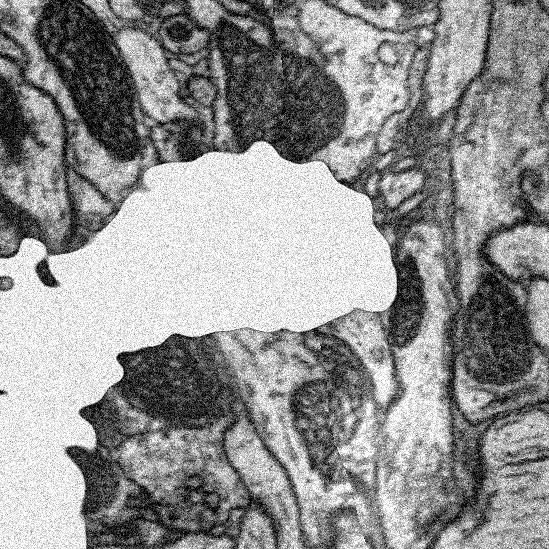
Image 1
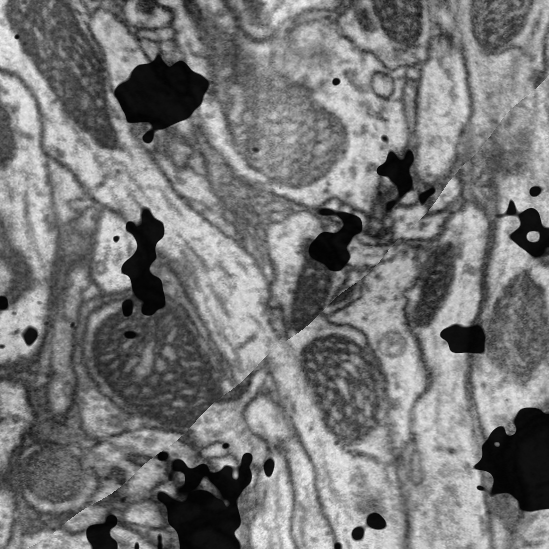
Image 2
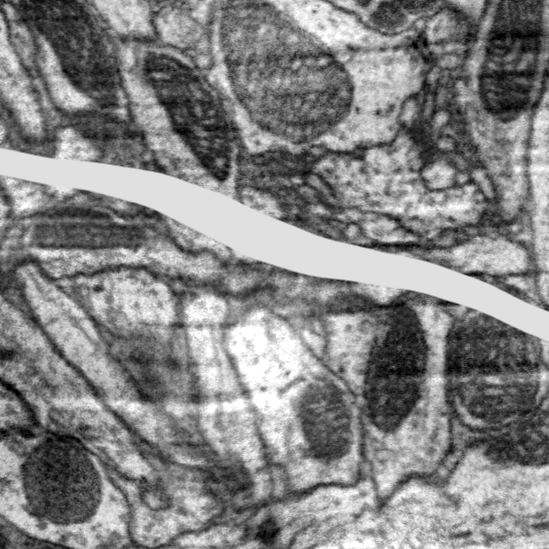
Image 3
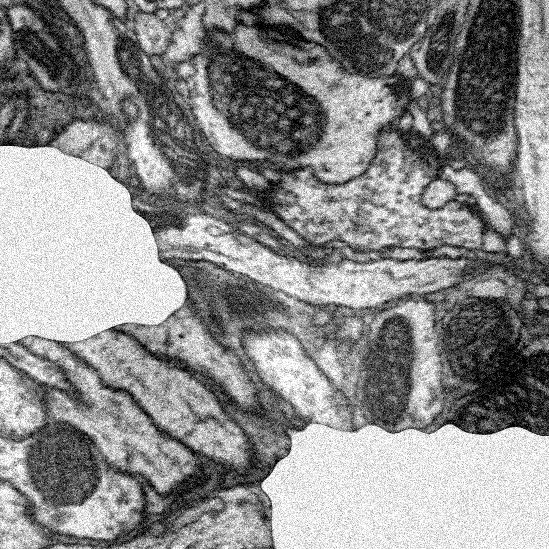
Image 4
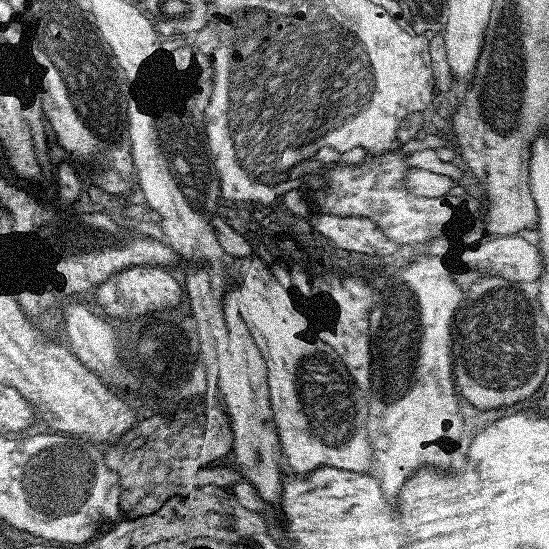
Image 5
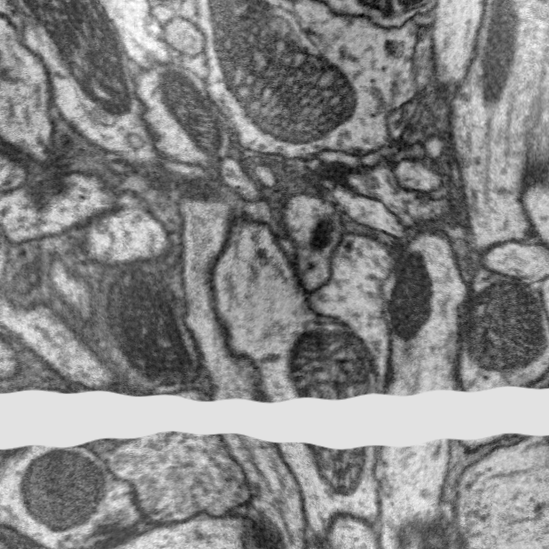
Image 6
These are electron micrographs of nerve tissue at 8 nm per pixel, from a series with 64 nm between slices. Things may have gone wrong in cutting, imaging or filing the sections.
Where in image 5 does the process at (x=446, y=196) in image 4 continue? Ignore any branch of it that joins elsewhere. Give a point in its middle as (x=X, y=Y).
(x=423, y=182)

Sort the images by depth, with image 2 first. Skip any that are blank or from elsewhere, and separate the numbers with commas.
2, 1, 6, 5, 3, 4

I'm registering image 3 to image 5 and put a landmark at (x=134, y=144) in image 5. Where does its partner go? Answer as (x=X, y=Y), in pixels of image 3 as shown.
(x=140, y=108)

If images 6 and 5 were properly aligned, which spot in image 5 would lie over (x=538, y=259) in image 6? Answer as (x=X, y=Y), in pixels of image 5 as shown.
(x=543, y=255)

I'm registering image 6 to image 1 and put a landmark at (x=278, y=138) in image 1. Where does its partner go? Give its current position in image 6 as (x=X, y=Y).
(x=281, y=90)

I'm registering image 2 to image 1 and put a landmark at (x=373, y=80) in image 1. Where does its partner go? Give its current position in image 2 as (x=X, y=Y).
(x=371, y=110)

